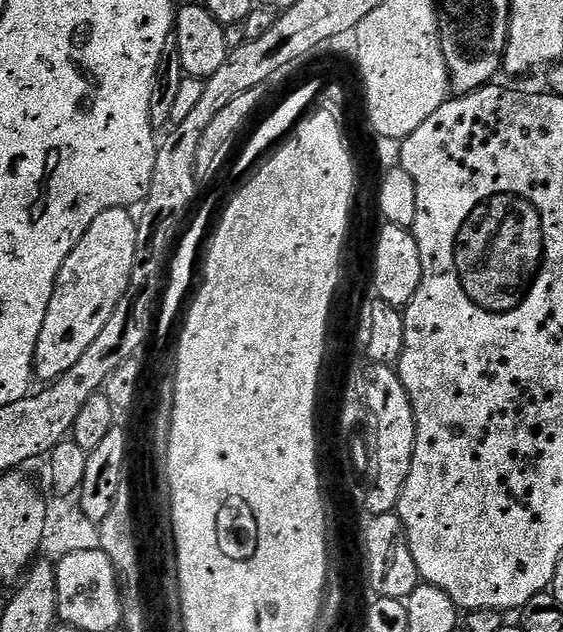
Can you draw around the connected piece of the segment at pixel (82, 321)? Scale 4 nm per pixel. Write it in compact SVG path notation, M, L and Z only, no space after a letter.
M109 208L89 224L89 232L81 236L77 248L69 252L69 260L61 264L53 300L49 300L49 312L45 312L45 324L41 324L41 336L35 345L33 374L40 383L50 384L69 372L81 360L85 348L101 336L101 328L109 324L131 283L138 231L139 223L130 209Z

